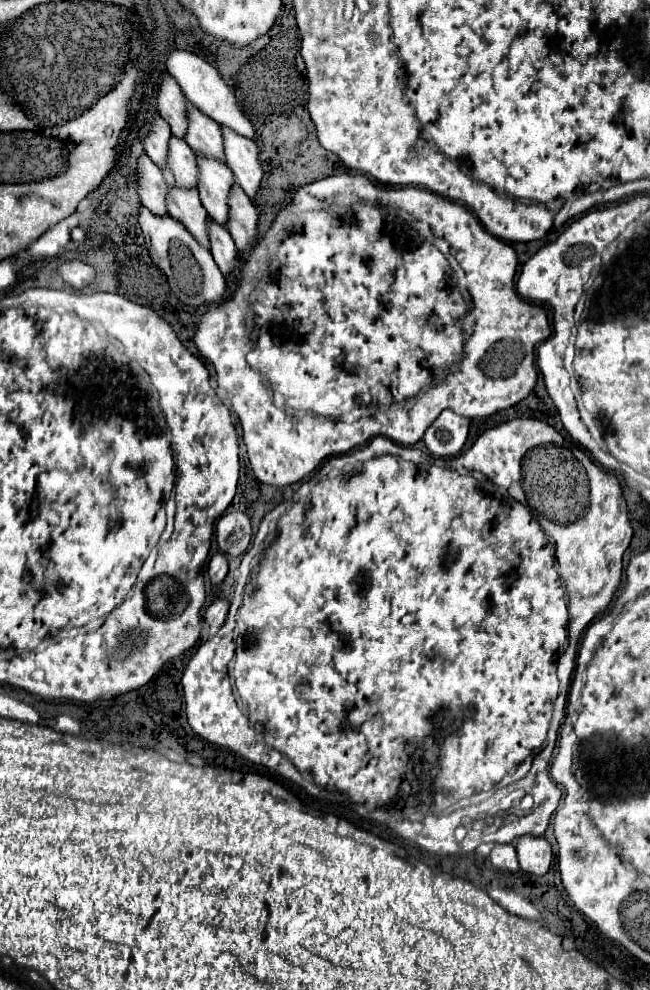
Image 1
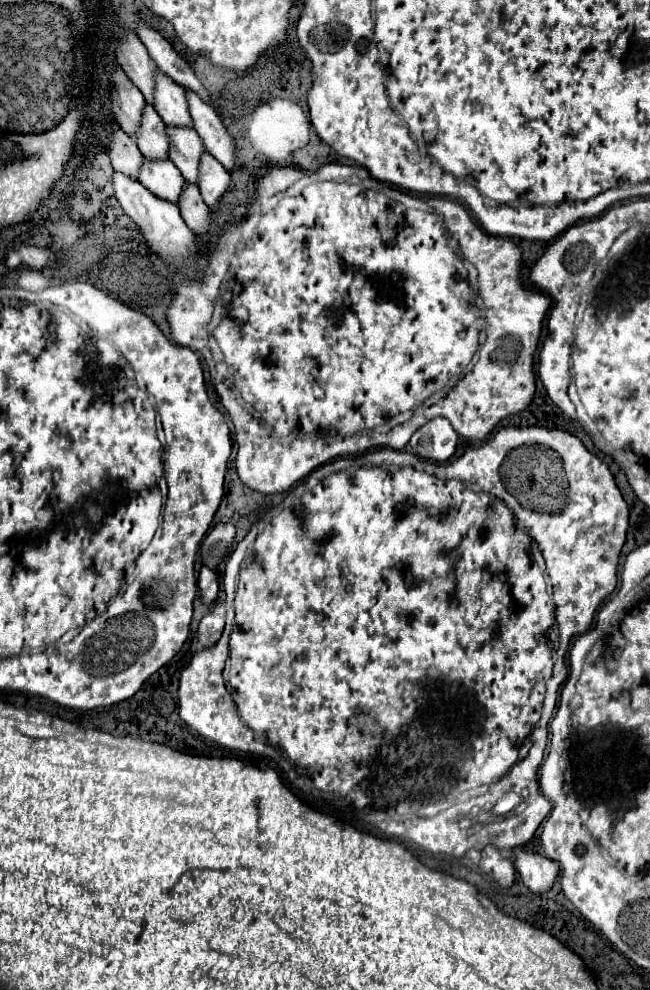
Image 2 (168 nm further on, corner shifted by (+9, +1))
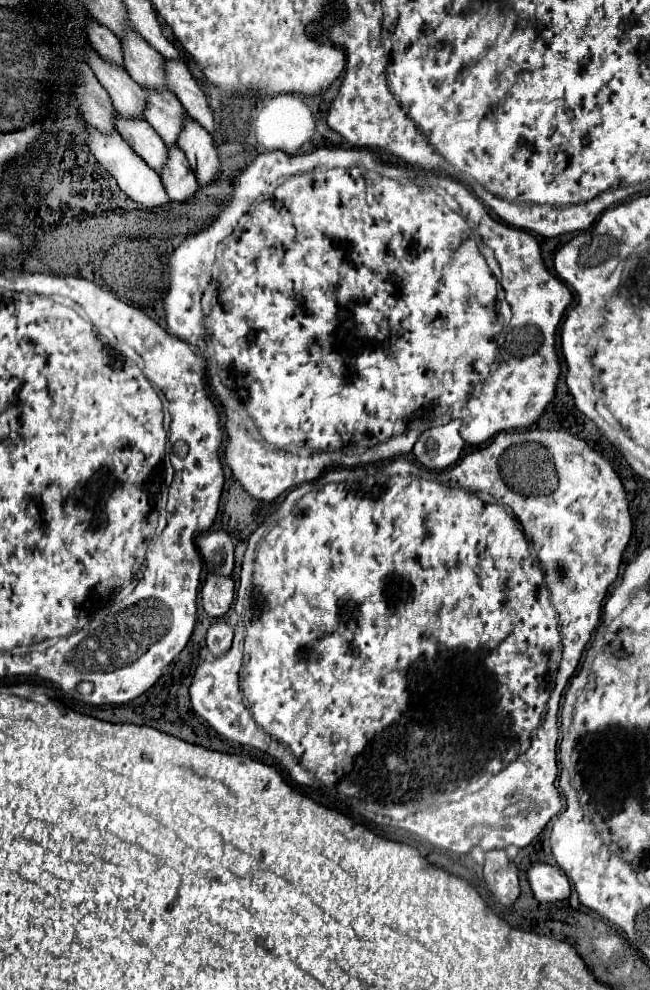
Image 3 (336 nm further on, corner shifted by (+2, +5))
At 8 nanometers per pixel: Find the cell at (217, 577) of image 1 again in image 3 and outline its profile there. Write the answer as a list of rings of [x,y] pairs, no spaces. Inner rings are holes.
[[[207,573],[207,579],[201,587],[201,603],[205,613],[213,619],[223,617],[231,607],[233,593],[235,593],[235,583],[231,577]]]

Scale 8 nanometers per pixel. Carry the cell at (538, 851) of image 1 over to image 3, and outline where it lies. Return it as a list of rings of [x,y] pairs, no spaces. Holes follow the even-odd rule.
[[[535,863],[527,871],[531,891],[537,901],[541,903],[553,903],[553,901],[563,901],[569,897],[571,887],[567,875],[549,863]]]

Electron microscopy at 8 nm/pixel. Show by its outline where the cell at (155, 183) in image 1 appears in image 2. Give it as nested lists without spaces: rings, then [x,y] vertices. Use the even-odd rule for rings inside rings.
[[[118,125],[112,127],[112,139],[108,145],[108,155],[112,161],[112,167],[124,175],[130,175],[136,179],[140,163],[142,163],[142,153],[138,145],[128,137]]]

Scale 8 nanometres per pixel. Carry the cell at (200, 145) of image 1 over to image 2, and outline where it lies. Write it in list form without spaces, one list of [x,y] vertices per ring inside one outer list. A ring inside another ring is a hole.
[[[158,71],[154,77],[154,109],[158,111],[158,115],[166,125],[192,127],[184,87],[180,87],[162,71]]]

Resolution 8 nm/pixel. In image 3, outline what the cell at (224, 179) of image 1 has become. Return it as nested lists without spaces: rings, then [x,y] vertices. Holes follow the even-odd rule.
[[[167,89],[163,91],[147,91],[147,123],[163,137],[167,145],[177,145],[179,133],[183,131],[183,125],[187,121],[187,111],[179,103],[179,99],[169,93]]]

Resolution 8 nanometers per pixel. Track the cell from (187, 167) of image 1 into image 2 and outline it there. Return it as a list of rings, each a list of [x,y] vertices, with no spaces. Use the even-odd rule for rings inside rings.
[[[150,103],[142,109],[142,121],[138,127],[138,133],[134,137],[138,149],[146,159],[166,159],[168,157],[168,137],[166,137],[166,125],[160,121],[160,115],[154,111]]]

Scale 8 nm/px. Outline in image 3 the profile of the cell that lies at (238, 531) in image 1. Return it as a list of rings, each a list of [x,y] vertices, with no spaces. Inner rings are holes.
[[[205,531],[197,537],[199,553],[209,571],[231,575],[233,571],[233,539],[227,531]]]

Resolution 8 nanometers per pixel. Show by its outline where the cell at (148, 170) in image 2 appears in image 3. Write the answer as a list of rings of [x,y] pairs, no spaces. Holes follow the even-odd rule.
[[[119,117],[117,121],[117,129],[119,135],[129,143],[129,147],[153,169],[159,173],[159,169],[163,169],[163,165],[167,163],[167,145],[163,143],[163,139],[159,137],[159,133],[155,133],[155,129],[151,129],[151,125],[147,121],[127,121],[123,117]]]

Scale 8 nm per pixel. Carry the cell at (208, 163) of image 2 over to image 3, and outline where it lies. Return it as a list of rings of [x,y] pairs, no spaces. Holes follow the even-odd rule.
[[[189,119],[185,123],[183,133],[179,135],[179,147],[187,155],[201,187],[215,181],[221,165],[219,153],[213,145],[213,137],[197,121]]]

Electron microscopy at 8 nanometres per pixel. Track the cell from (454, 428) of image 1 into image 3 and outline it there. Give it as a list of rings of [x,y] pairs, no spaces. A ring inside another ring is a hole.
[[[455,419],[447,425],[431,427],[425,433],[421,433],[421,437],[413,447],[415,459],[423,467],[435,471],[455,465],[465,447],[463,437],[459,435],[459,427],[461,427],[459,419]]]

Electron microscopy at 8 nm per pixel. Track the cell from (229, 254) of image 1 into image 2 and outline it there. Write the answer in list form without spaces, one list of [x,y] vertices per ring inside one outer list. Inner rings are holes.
[[[184,183],[182,193],[180,193],[180,201],[178,201],[178,209],[182,219],[186,221],[186,225],[194,231],[194,233],[204,233],[208,227],[208,207],[202,201],[198,187],[192,183]]]

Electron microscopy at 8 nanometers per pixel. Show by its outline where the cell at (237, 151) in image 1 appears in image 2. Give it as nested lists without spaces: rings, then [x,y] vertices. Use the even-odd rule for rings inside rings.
[[[186,89],[186,101],[188,111],[192,113],[194,131],[200,135],[204,149],[212,153],[226,169],[232,169],[234,165],[234,141],[230,133],[224,129],[218,113],[210,103],[204,103],[198,93]]]

